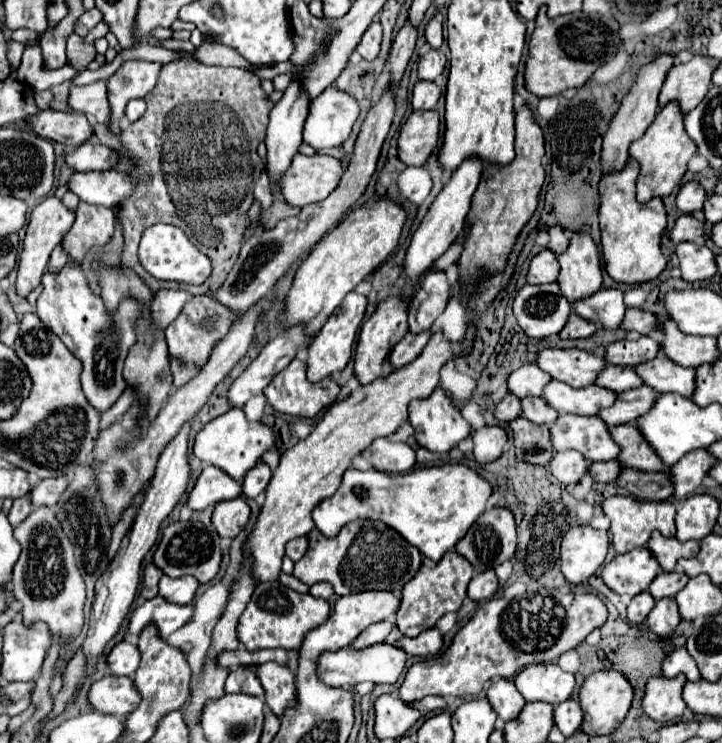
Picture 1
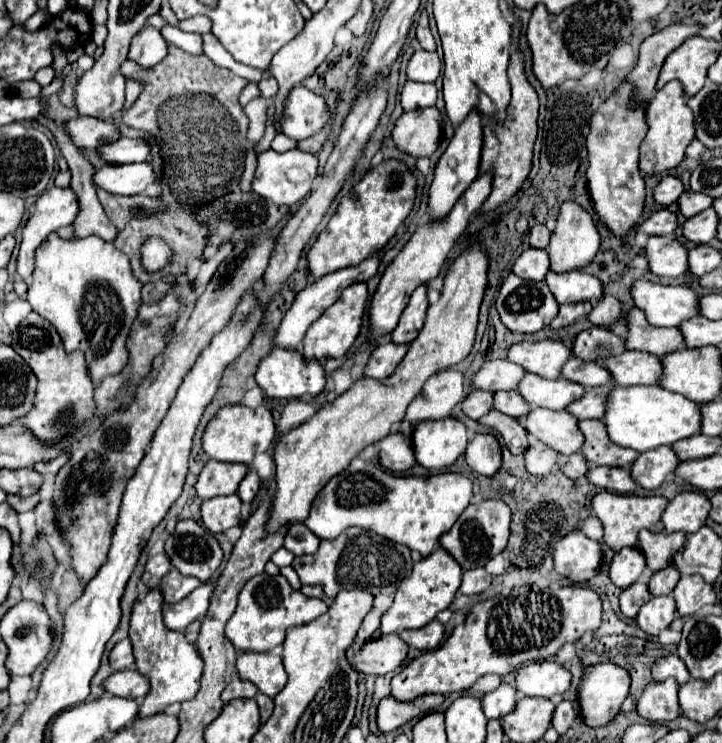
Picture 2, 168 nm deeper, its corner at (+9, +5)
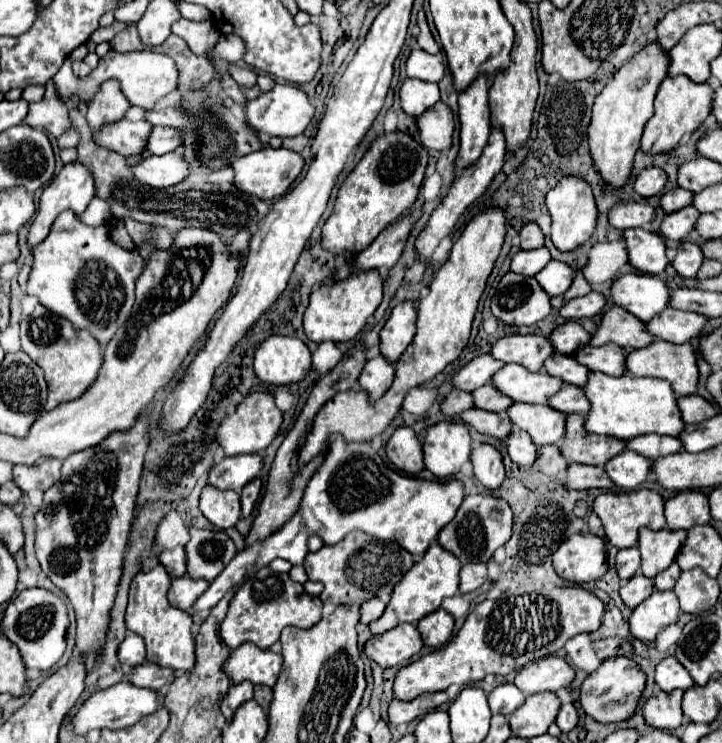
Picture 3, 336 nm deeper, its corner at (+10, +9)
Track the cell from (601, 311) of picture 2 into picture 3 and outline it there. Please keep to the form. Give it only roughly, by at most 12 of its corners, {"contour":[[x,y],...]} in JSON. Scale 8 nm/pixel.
{"contour":[[590,292],[570,300],[558,314],[574,320],[598,318],[606,296]]}

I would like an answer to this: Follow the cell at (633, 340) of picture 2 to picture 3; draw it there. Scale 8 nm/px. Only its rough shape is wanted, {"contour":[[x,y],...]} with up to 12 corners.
{"contour":[[614,306],[602,316],[592,346],[634,350],[656,338],[642,320]]}

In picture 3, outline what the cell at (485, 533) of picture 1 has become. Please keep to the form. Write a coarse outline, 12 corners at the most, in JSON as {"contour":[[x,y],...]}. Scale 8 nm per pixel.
{"contour":[[470,494],[438,542],[488,562],[512,536],[510,506]]}

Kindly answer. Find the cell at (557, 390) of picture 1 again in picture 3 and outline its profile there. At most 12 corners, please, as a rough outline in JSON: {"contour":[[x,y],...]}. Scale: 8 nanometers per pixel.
{"contour":[[506,364],[492,384],[514,402],[548,404],[562,380]]}

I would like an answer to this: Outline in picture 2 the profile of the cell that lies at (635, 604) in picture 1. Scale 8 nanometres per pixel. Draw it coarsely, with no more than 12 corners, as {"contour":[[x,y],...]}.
{"contour":[[631,584],[619,596],[621,612],[633,618],[649,602],[647,584]]}

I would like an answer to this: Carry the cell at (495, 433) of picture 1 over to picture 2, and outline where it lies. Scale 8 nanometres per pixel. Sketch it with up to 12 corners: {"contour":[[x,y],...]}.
{"contour":[[491,434],[469,442],[465,460],[481,476],[501,468],[501,446]]}

